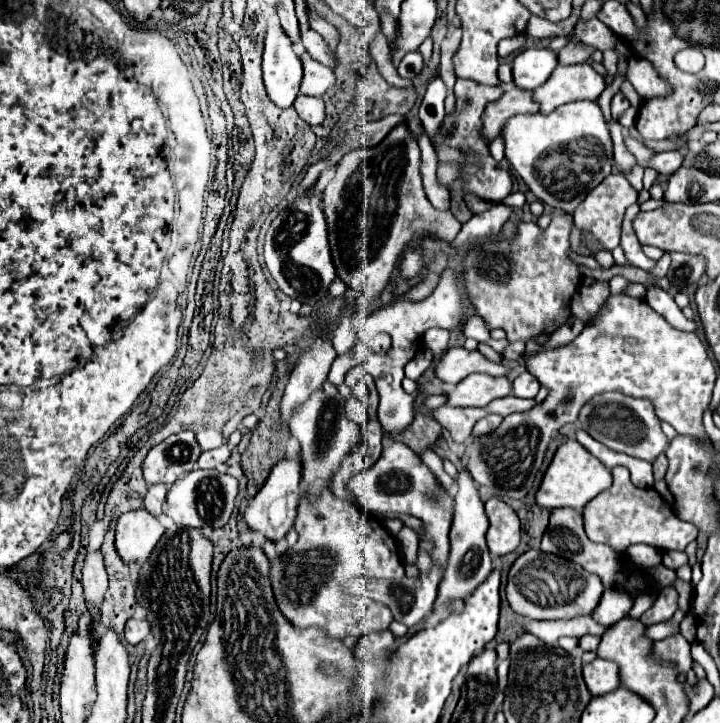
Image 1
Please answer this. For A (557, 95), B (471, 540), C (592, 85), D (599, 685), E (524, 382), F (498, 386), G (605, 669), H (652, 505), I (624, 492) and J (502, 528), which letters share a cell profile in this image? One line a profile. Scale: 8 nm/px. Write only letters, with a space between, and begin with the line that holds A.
A C
B
D G
E
F
H I
J

